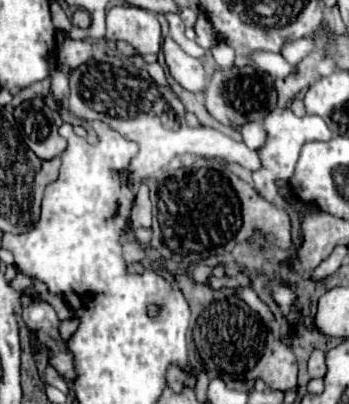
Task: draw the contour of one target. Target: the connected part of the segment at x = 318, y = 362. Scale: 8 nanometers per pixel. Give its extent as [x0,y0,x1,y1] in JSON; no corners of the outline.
[309,349,327,379]

